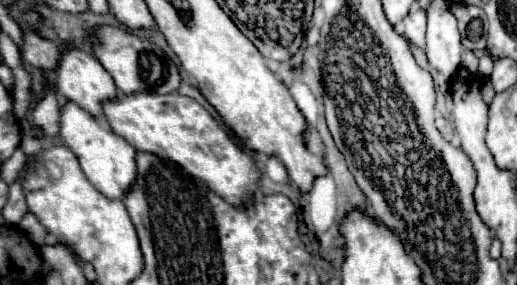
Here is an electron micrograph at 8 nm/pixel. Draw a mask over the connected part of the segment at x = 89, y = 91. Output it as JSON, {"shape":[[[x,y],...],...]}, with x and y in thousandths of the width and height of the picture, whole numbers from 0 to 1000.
{"shape":[[[124,172],[108,256],[112,256],[112,284],[108,284],[112,326],[201,432],[197,361],[201,354],[221,354],[228,340],[228,312],[224,312],[224,298],[213,270],[213,256],[190,221],[190,207],[182,193],[170,193],[162,179],[155,179],[155,172]]]}

